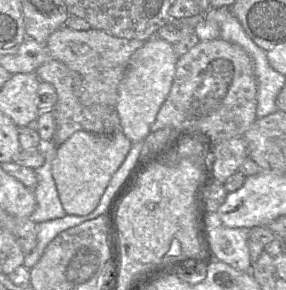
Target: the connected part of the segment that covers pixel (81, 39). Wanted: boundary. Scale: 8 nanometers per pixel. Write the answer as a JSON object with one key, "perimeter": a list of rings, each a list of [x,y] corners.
{"perimeter":[[[66,25],[55,30],[47,40],[53,60],[60,61],[78,72],[82,82],[76,87],[76,96],[83,104],[107,105],[117,108],[117,91],[125,75],[131,56],[145,41],[120,38],[91,28],[77,31]]]}

